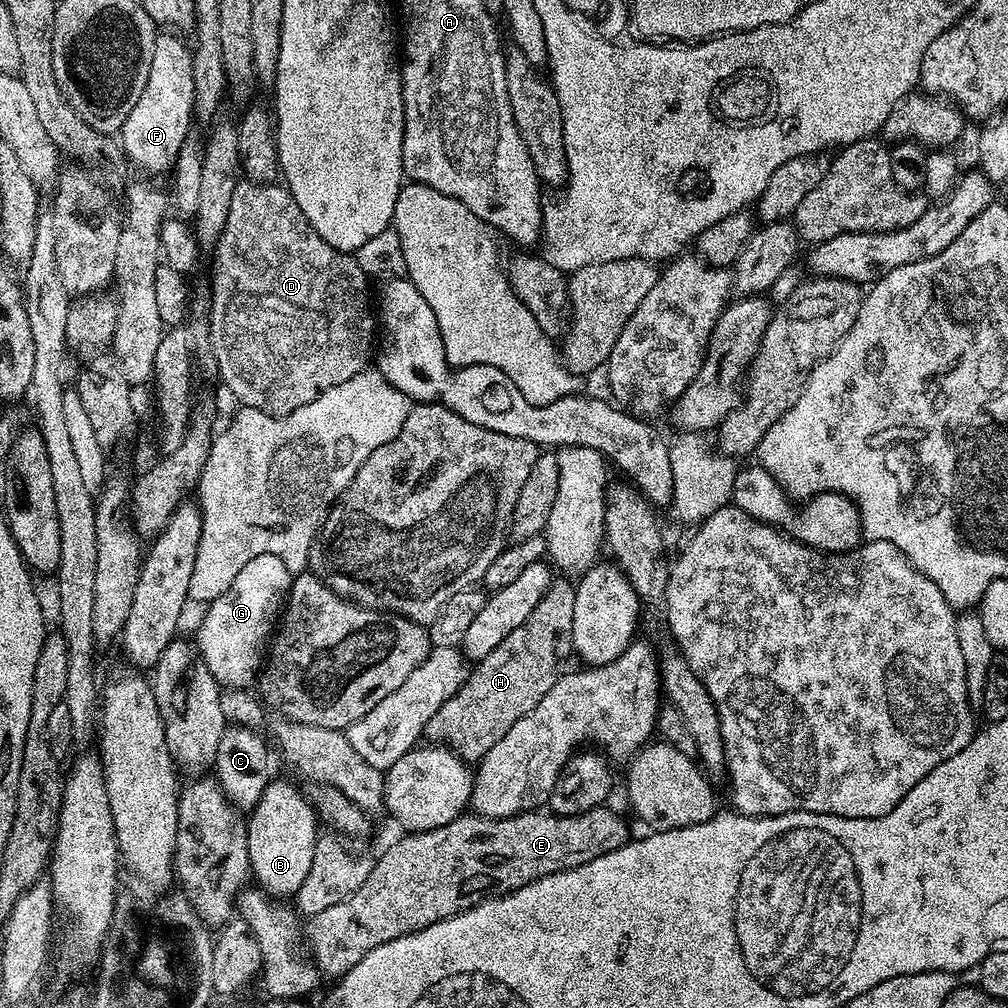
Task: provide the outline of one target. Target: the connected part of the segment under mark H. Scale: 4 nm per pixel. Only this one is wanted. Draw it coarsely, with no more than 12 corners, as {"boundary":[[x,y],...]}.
{"boundary":[[576,589],[473,665],[424,727],[477,763],[546,696],[574,650]]}

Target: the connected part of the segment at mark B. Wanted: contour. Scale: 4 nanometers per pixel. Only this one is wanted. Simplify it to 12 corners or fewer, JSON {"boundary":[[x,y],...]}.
{"boundary":[[273,778],[246,823],[251,879],[295,897],[314,862],[318,817]]}

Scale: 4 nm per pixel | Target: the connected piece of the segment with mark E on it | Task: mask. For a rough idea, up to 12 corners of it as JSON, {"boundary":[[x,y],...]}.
{"boundary":[[611,807],[408,832],[307,917],[311,963],[370,950],[628,843]]}

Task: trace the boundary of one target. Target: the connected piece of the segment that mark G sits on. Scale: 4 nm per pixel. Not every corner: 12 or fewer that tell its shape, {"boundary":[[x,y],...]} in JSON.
{"boundary":[[258,554],[194,647],[225,689],[257,679],[293,579]]}

